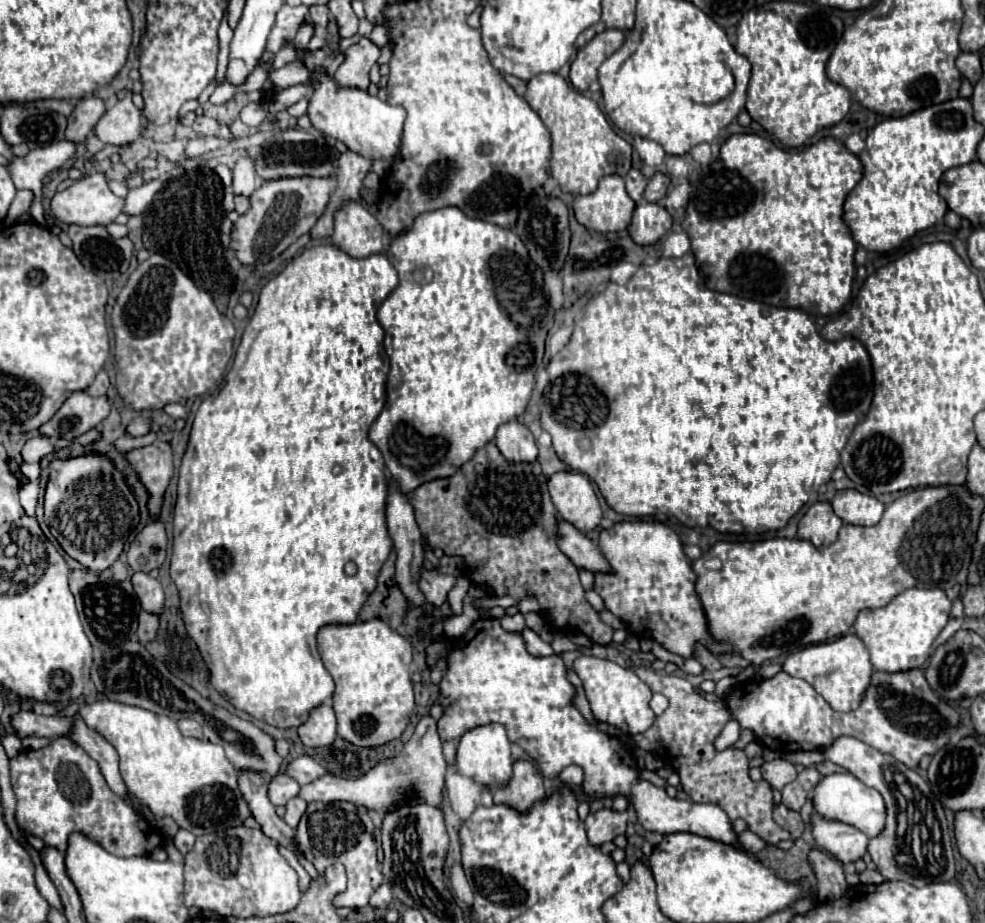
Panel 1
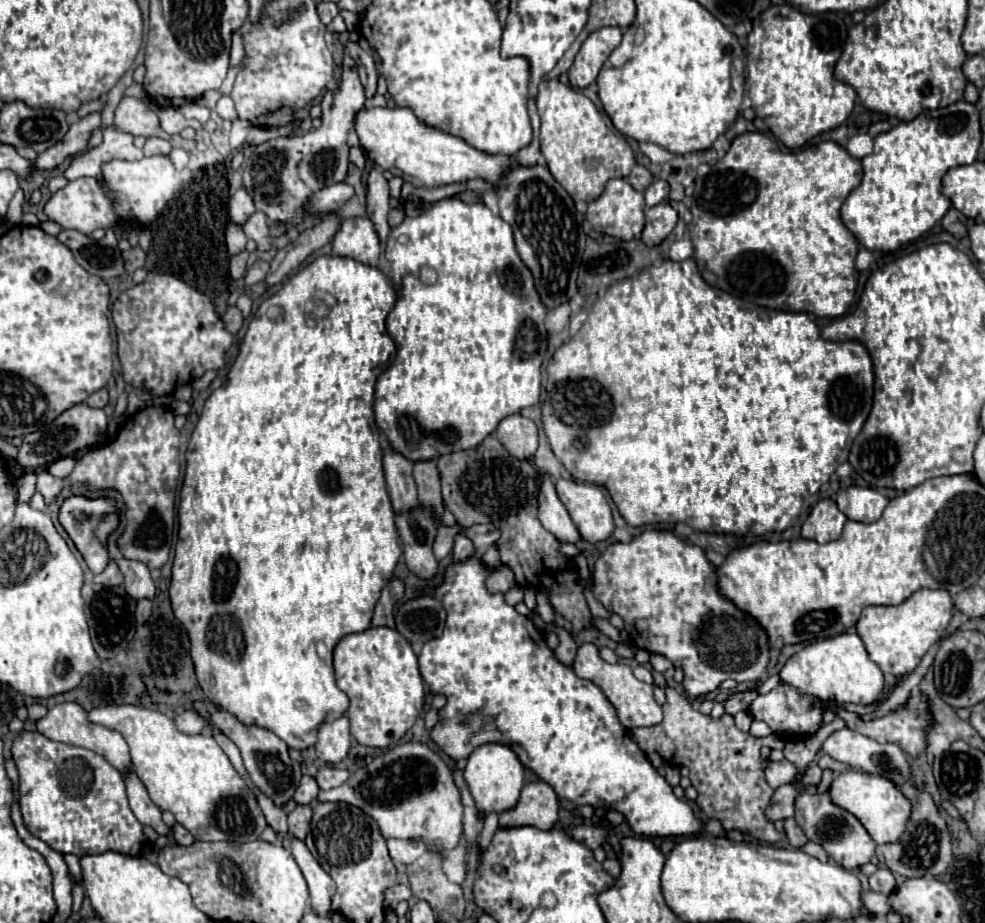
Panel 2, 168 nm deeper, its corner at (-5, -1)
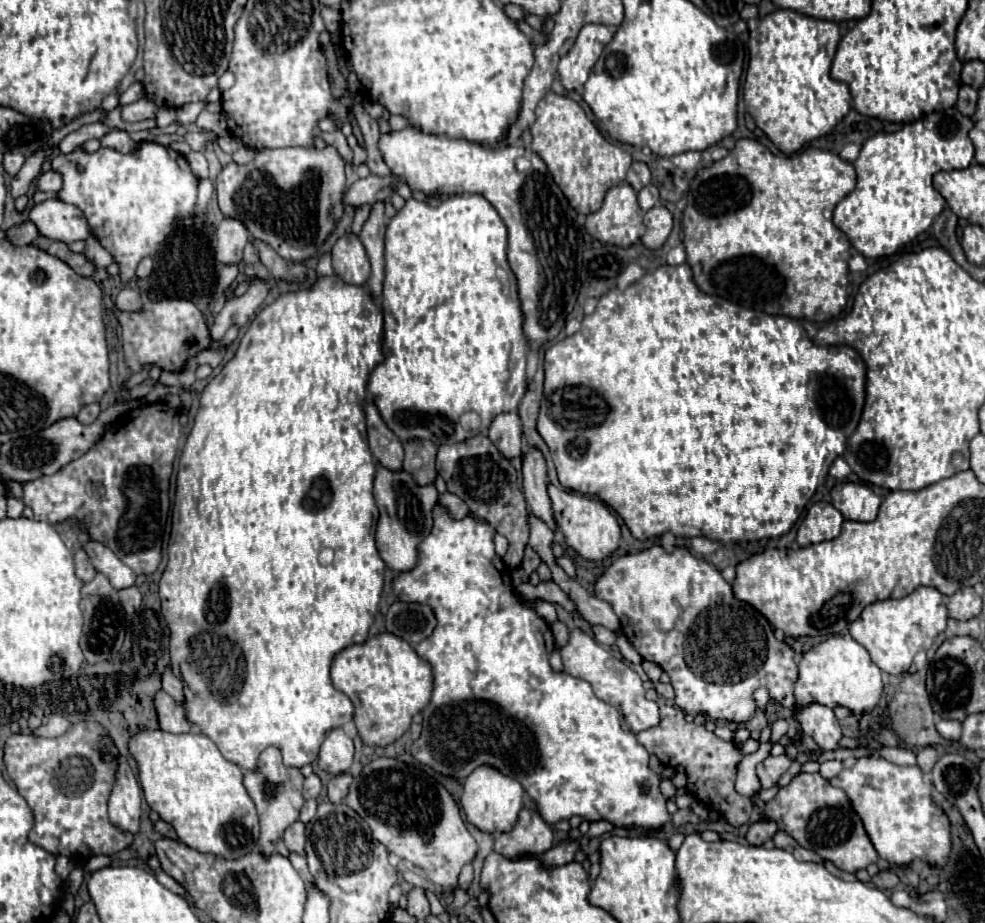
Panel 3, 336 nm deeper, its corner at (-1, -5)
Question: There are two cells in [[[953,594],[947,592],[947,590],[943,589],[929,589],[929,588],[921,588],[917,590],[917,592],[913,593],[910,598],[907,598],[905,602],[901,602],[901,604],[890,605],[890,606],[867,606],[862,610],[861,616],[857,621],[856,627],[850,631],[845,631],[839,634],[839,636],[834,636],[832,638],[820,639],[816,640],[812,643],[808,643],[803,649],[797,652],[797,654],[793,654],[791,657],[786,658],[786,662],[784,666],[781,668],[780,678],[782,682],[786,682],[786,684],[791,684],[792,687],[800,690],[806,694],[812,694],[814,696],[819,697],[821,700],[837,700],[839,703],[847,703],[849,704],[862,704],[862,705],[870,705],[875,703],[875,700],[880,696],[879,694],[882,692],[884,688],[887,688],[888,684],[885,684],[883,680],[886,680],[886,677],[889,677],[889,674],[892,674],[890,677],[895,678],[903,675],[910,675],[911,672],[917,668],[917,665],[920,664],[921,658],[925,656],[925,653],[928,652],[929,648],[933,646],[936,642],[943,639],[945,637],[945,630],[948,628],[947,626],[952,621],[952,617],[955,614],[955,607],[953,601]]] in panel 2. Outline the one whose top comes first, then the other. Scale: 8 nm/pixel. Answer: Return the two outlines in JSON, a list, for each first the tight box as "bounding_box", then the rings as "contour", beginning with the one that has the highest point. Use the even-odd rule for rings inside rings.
[{"bounding_box":[854,588,955,677],"contour":[[[921,588],[901,604],[867,606],[854,630],[863,641],[871,659],[885,677],[910,675],[929,648],[945,637],[945,630],[955,614],[953,594],[943,589]]]},{"bounding_box":[778,629,886,705],"contour":[[[854,629],[845,631],[832,638],[808,643],[803,649],[786,658],[784,666],[778,673],[782,682],[806,694],[812,694],[821,700],[837,700],[839,703],[870,705],[880,696],[886,677],[881,673],[867,654],[863,641]]]}]

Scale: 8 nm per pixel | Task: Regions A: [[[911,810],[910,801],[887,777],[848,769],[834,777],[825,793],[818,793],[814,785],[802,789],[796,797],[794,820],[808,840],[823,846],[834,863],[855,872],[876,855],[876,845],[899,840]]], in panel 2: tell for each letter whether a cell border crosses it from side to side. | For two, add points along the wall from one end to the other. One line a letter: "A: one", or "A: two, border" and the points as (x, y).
A: two, border (828, 791), (830, 799), (839, 807), (845, 808), (852, 813), (876, 844)

